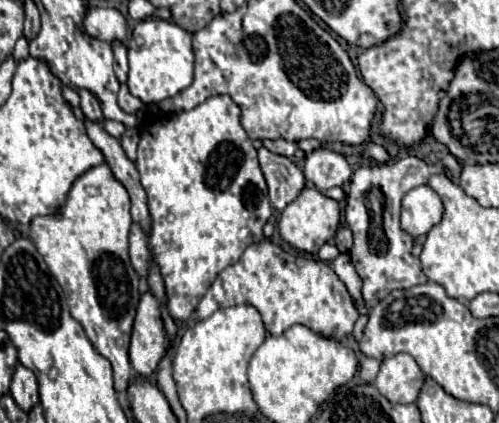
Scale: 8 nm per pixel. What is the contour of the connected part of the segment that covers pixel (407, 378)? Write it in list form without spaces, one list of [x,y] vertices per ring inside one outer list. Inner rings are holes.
[[[408,353],[380,361],[378,391],[390,403],[414,403],[424,383],[424,373]]]

